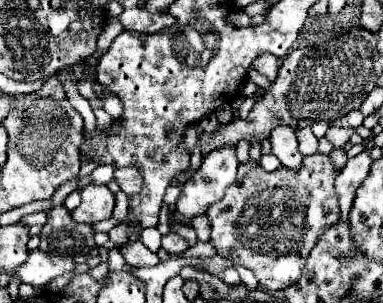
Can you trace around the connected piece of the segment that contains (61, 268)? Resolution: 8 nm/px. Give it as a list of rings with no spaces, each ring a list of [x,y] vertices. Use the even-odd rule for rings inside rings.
[[[40,249],[28,251],[28,259],[16,269],[16,275],[22,283],[44,287],[54,277],[74,269],[72,257],[58,257],[54,253],[44,253]]]

